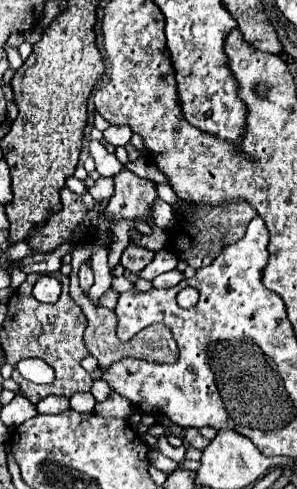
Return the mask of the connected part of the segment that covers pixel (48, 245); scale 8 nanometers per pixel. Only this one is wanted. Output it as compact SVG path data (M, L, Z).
M64 187L60 191L60 197L62 197L62 211L52 215L40 231L32 231L32 235L30 235L28 245L40 253L54 251L60 243L66 243L66 241L78 243L78 241L86 239L80 223L88 209L82 205L80 195L76 195L68 187Z

